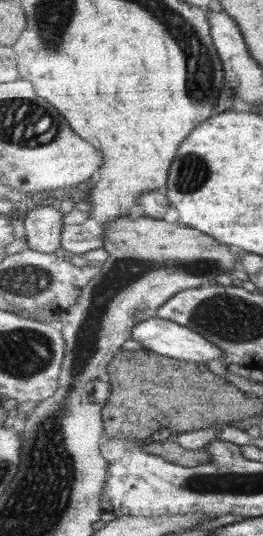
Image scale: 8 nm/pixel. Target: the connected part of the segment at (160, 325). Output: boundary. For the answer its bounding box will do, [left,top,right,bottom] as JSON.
[132,316,224,363]

